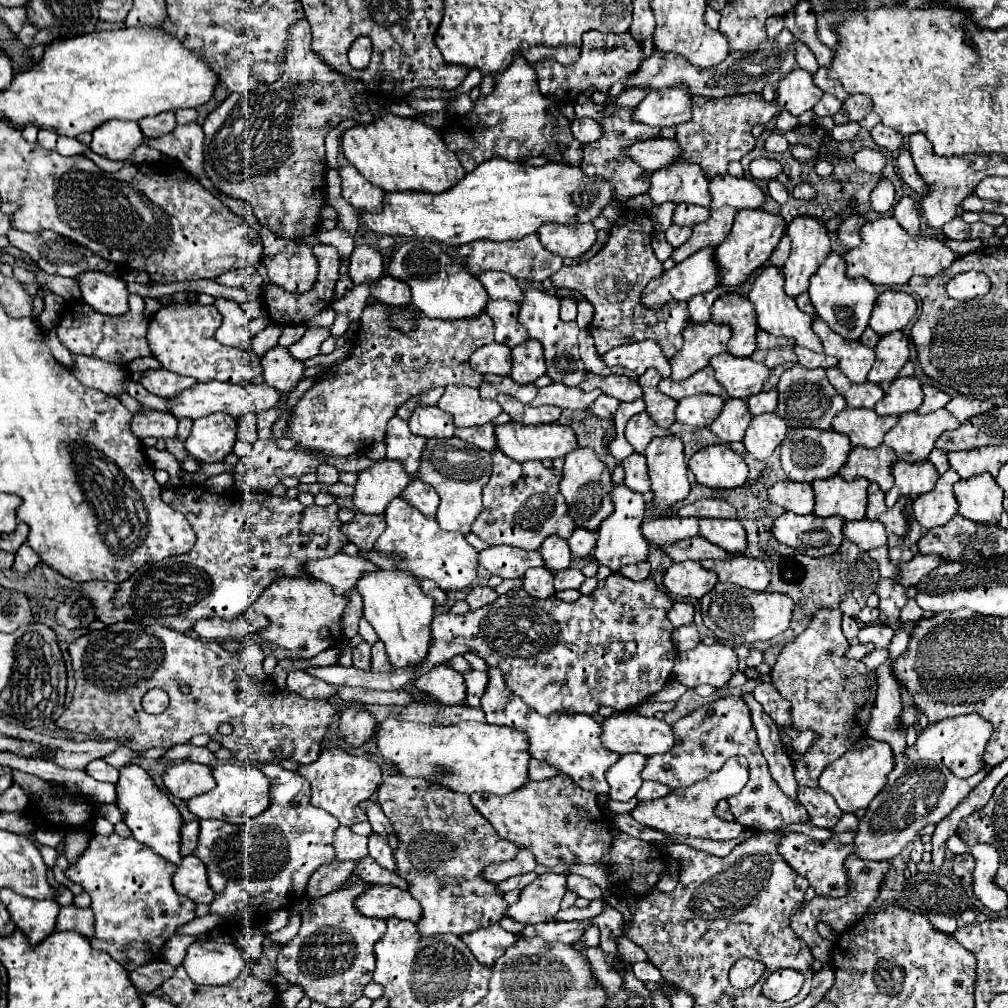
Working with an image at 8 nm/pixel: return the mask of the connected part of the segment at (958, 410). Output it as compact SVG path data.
M958 395L958 397L952 397L946 405L946 409L958 419L958 421L966 421L970 419L972 415L978 415L978 413L984 413L988 409L992 409L994 403L990 399L968 399L964 395Z

